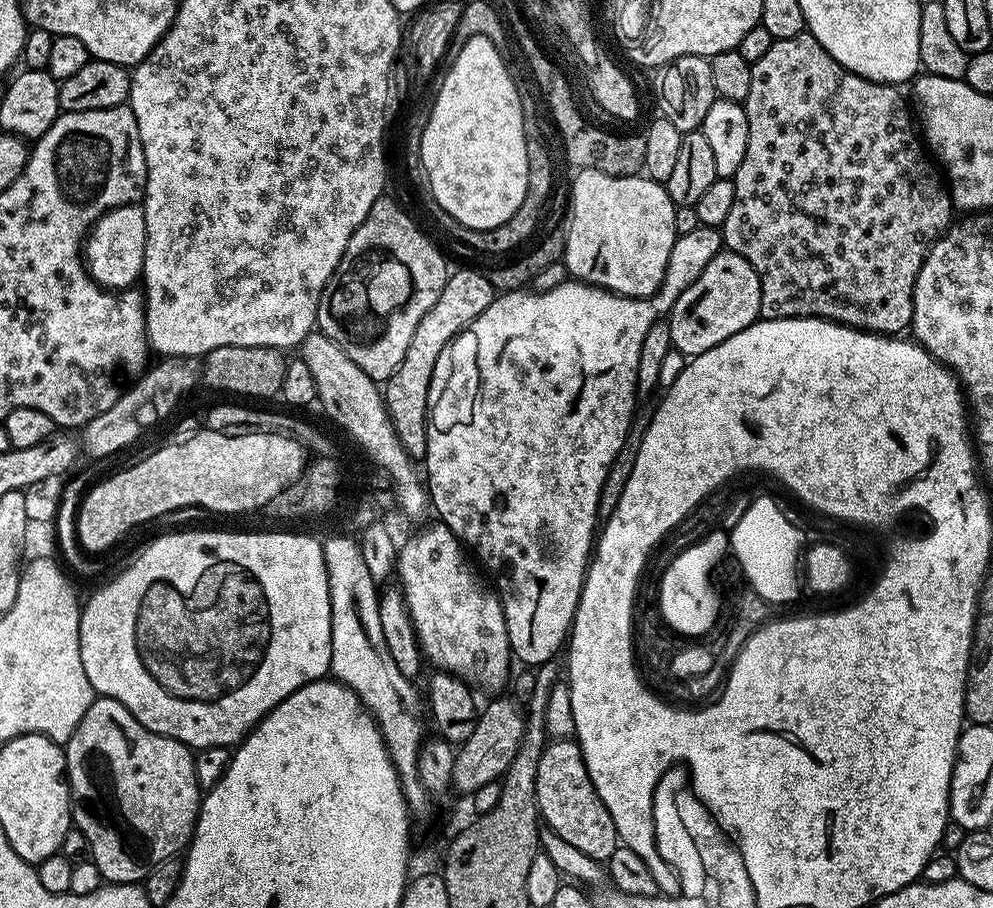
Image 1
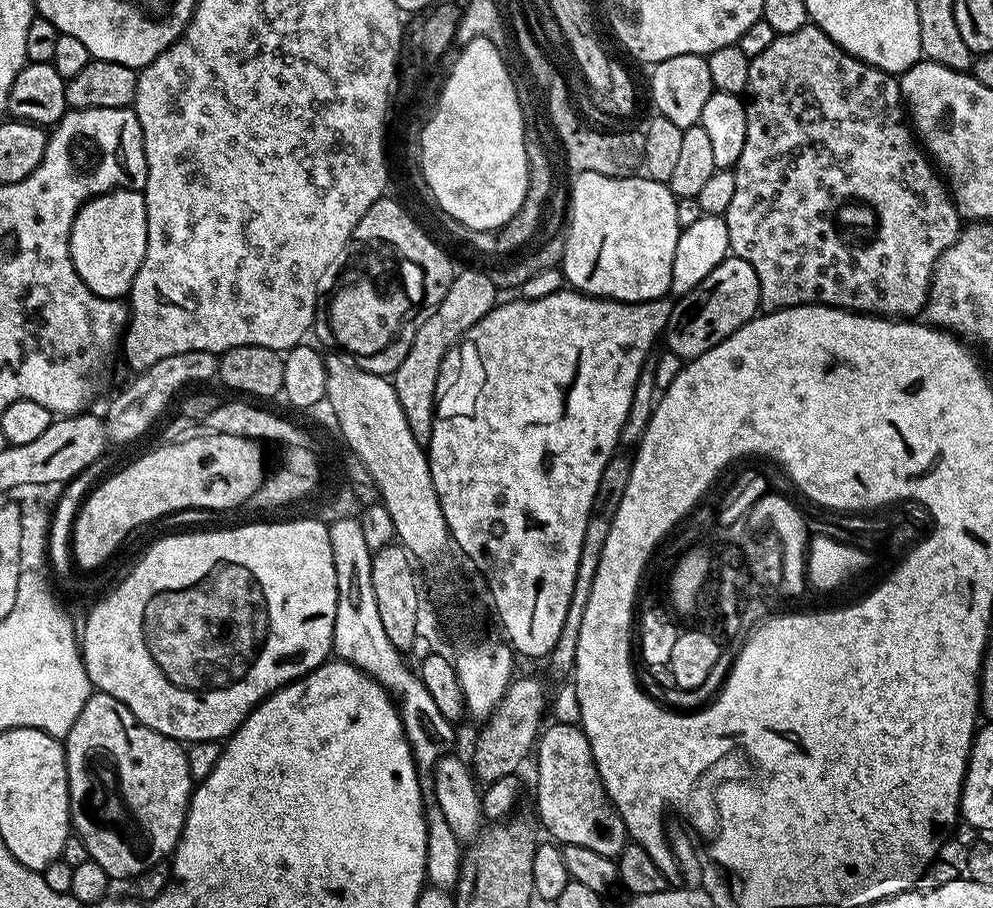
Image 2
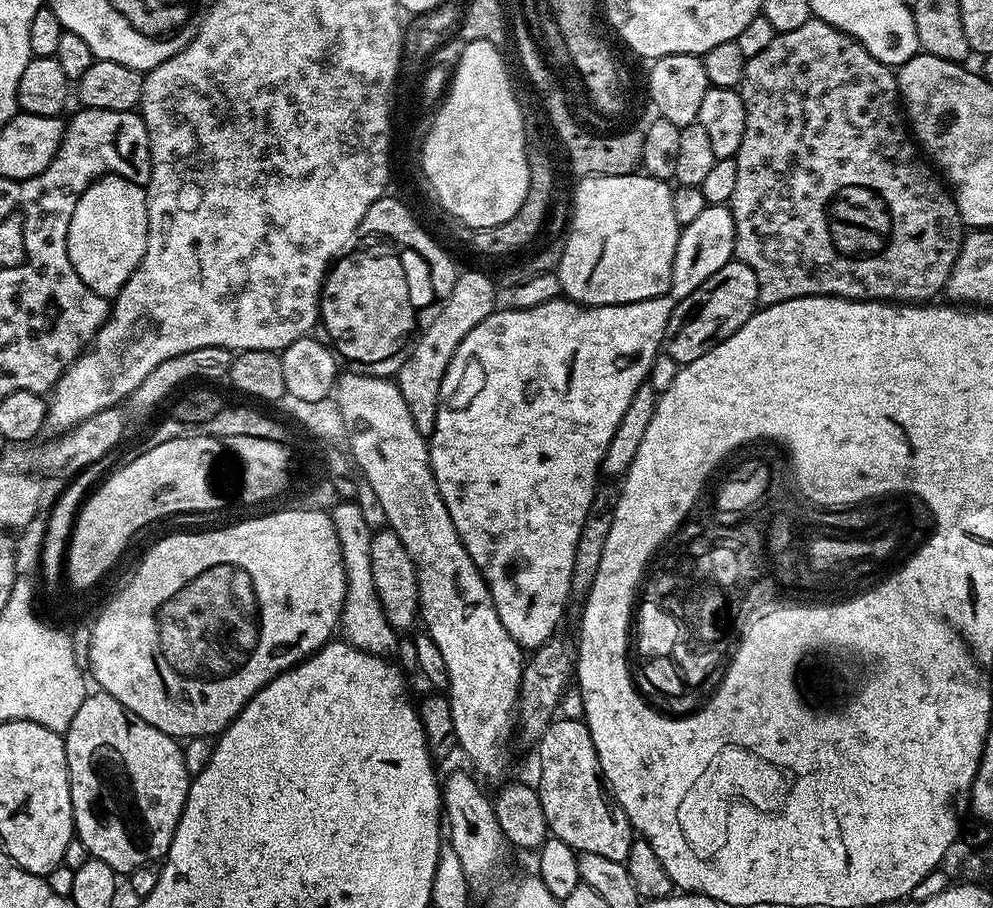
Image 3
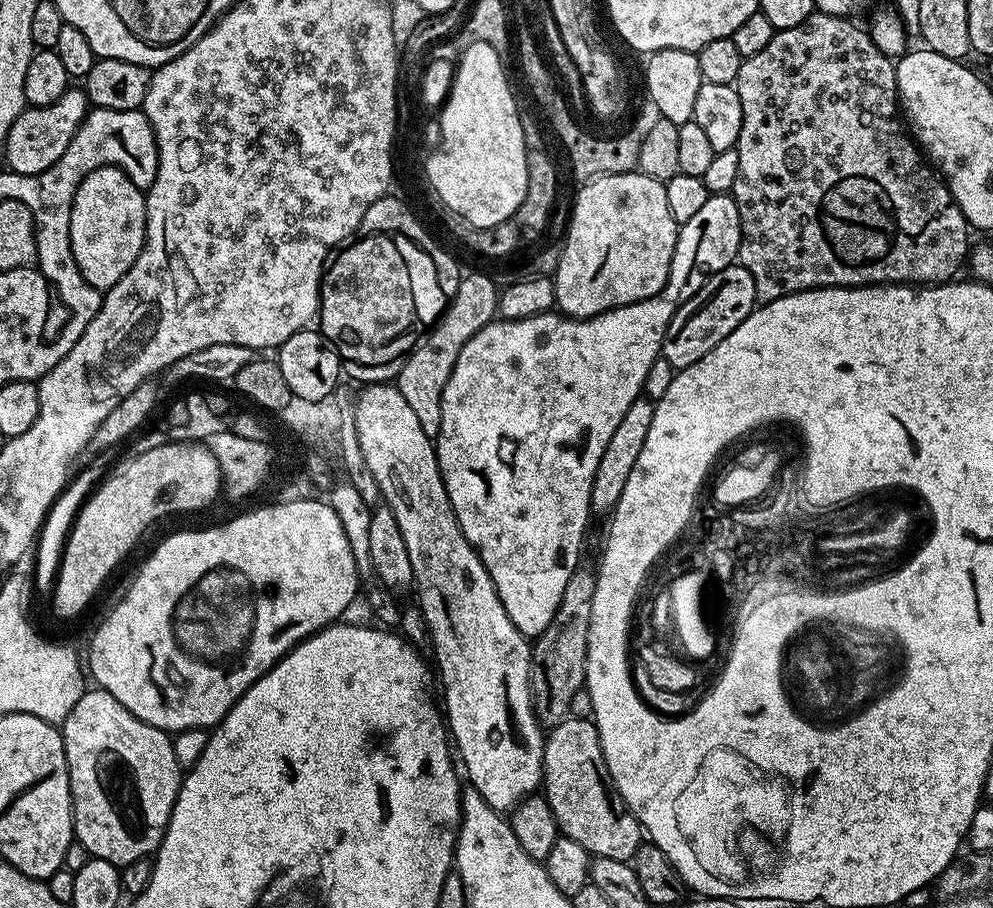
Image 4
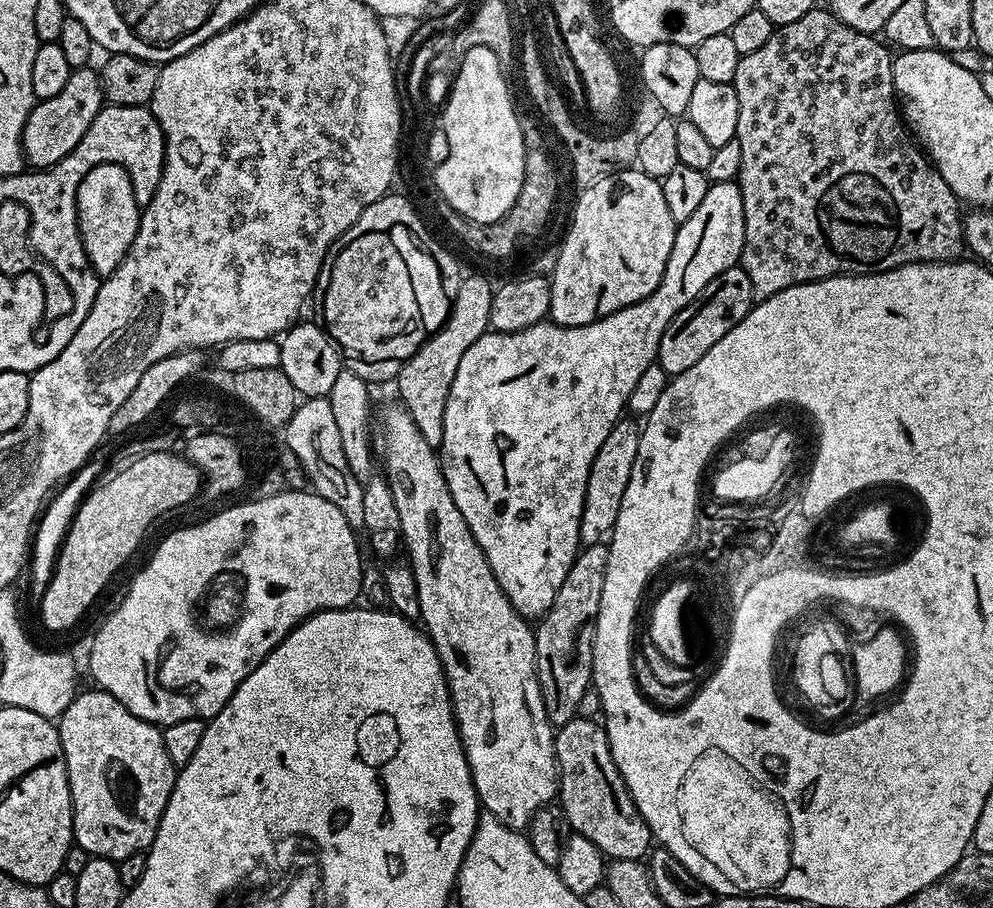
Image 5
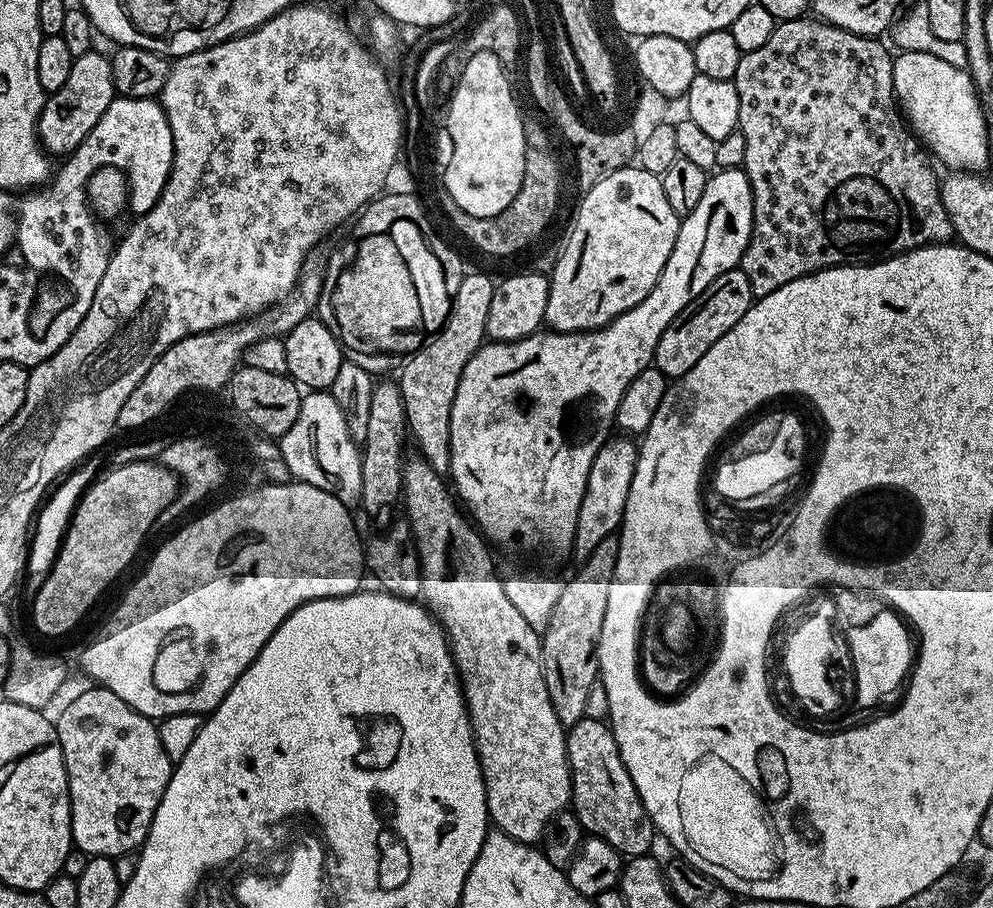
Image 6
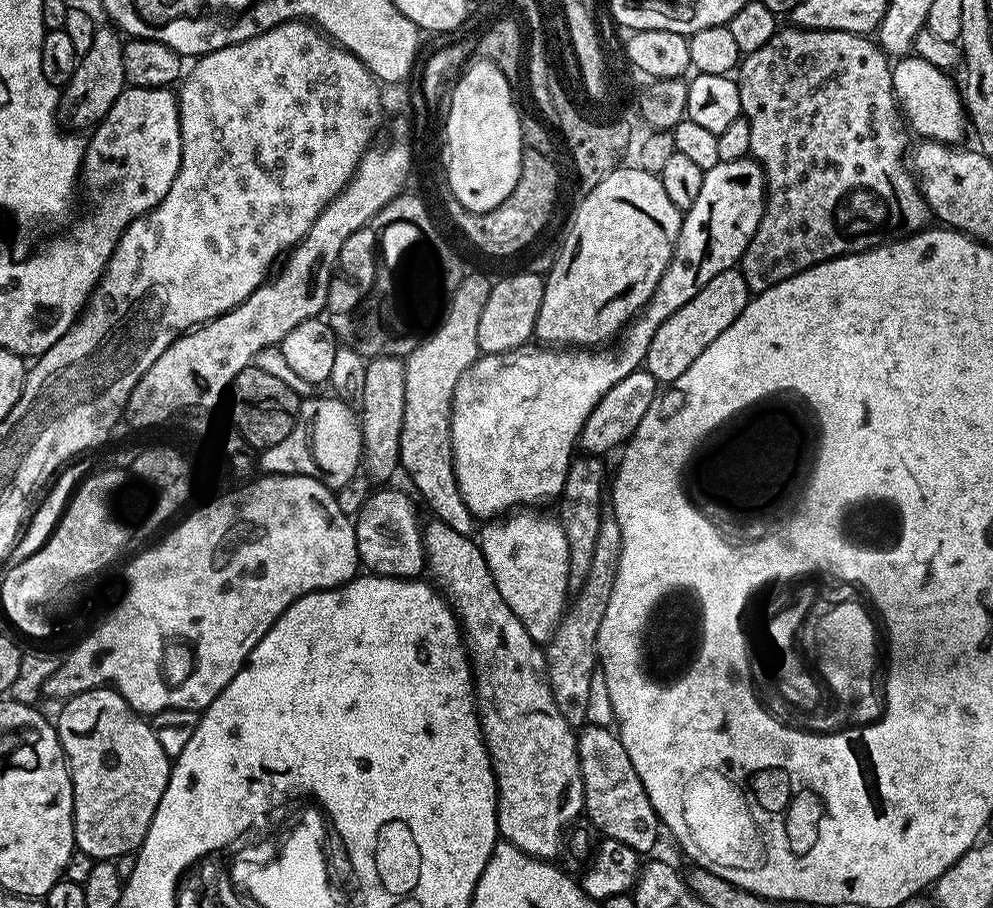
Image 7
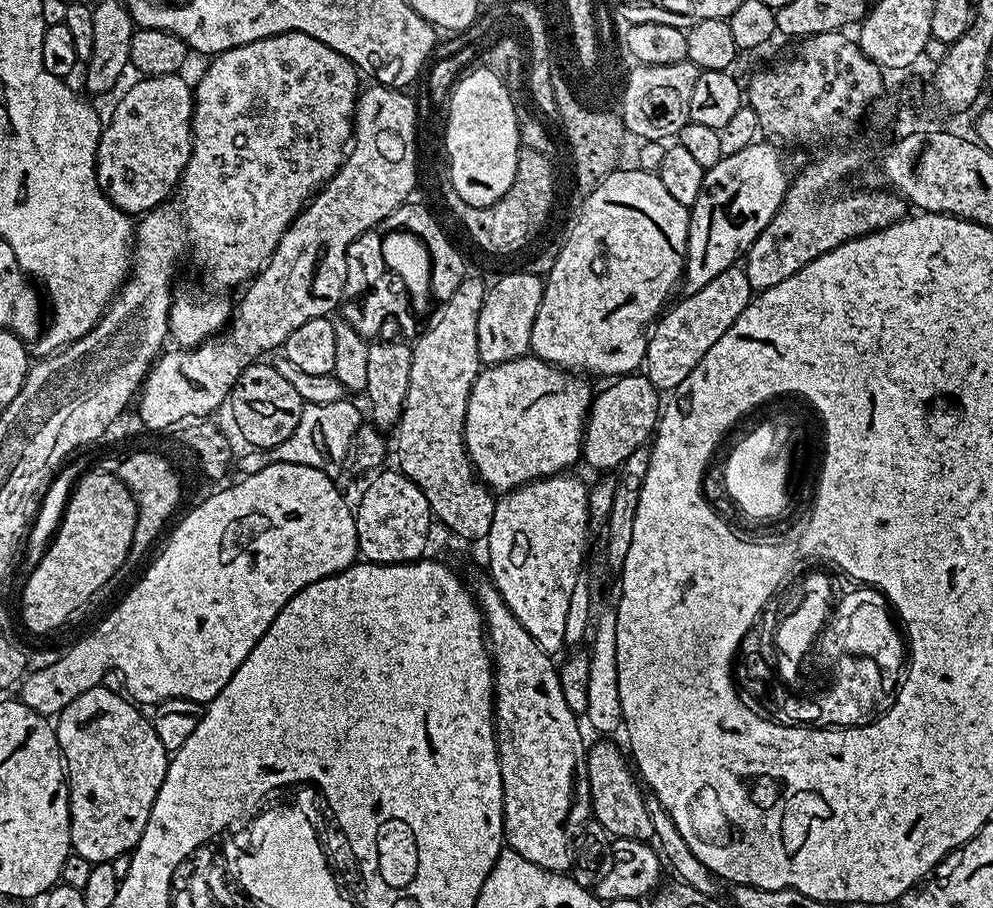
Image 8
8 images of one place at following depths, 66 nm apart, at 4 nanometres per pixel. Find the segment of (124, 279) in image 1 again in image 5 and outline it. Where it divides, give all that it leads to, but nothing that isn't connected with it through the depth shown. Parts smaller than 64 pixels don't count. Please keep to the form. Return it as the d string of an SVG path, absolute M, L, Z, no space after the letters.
M100 163L82 178L76 191L77 228L89 267L99 277L110 275L124 261L140 229L142 215L129 172L116 163Z

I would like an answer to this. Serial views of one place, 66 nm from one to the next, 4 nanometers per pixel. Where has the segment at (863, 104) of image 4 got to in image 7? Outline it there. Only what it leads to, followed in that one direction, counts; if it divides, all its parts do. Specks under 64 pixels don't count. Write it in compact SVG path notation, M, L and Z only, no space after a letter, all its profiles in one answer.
M787 27L777 30L770 38L770 42L766 42L766 46L747 53L741 59L736 80L740 95L740 111L750 122L750 156L763 168L766 185L762 222L758 222L758 230L754 230L754 238L750 238L738 265L741 274L746 278L749 293L752 294L770 290L770 286L778 286L778 282L786 282L786 278L794 278L794 274L802 274L815 264L839 256L849 256L852 252L864 252L867 248L877 248L889 240L911 236L914 232L923 232L933 219L926 198L920 193L916 177L906 163L906 157L910 152L910 143L908 144L910 132L896 102L892 85L892 64L888 53L875 39L867 35Z

